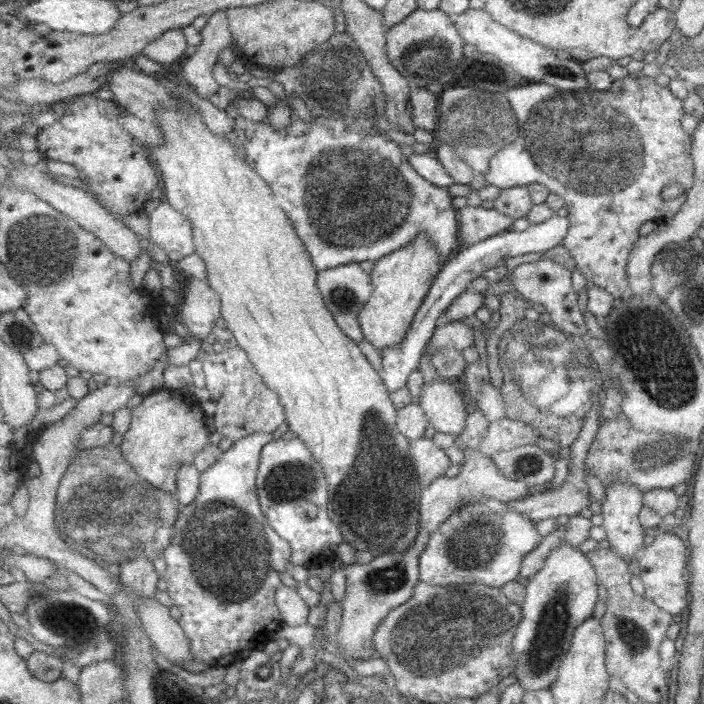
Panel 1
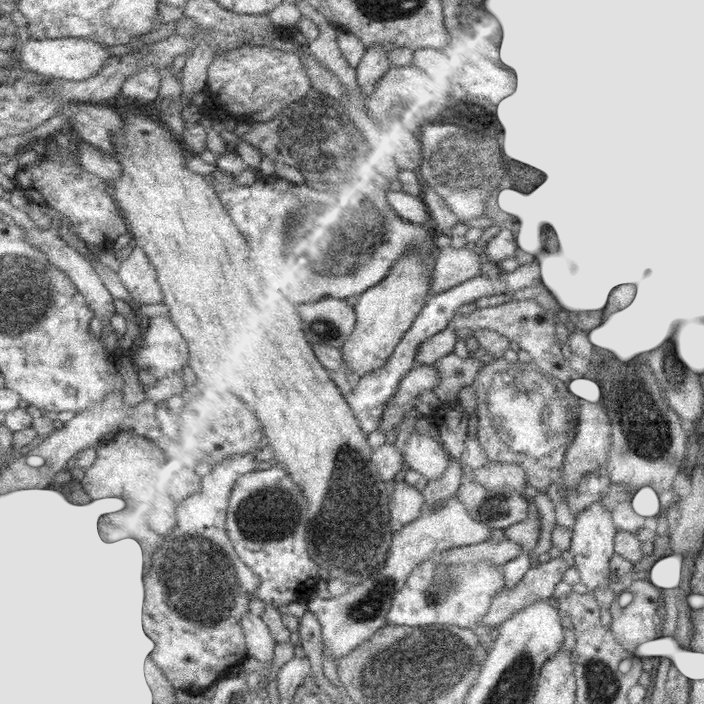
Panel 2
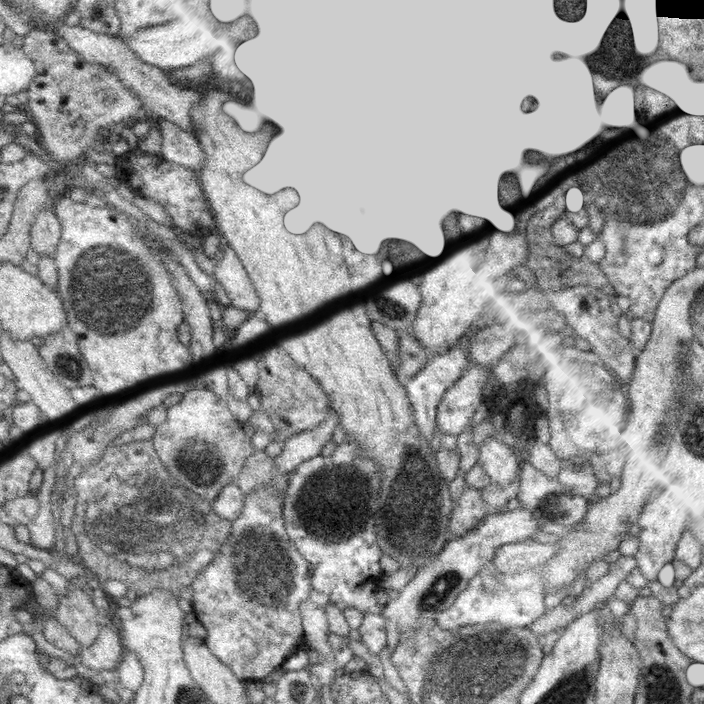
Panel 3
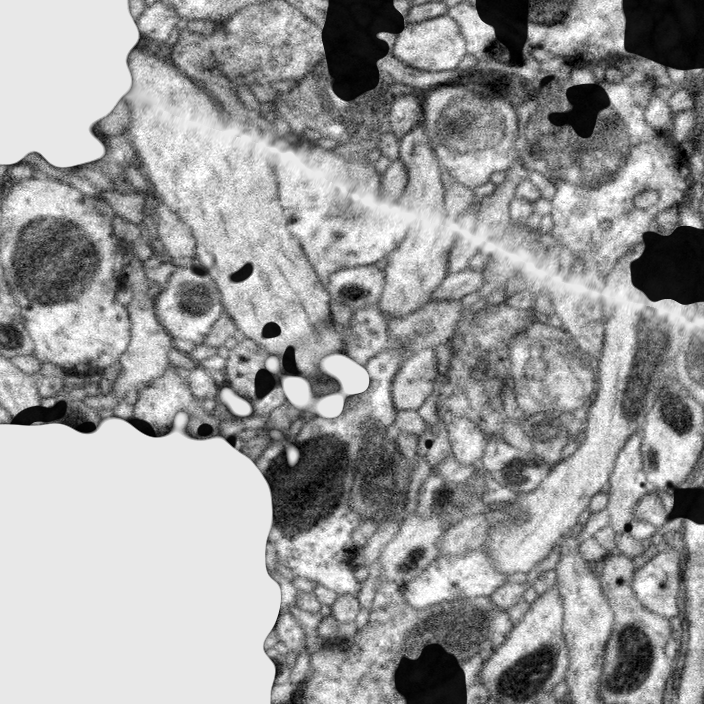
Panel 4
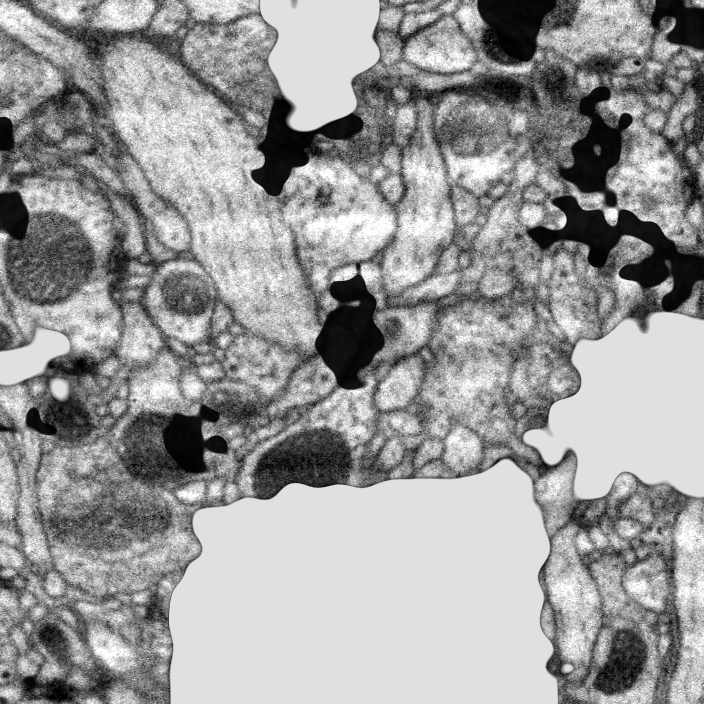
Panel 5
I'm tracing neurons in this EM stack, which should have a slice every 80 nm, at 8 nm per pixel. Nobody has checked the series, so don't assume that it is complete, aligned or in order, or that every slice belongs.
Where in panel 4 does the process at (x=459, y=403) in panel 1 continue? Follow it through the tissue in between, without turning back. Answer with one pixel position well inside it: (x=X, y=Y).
(x=467, y=441)

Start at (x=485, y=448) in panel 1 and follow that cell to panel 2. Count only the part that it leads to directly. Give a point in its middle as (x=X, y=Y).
(x=495, y=475)

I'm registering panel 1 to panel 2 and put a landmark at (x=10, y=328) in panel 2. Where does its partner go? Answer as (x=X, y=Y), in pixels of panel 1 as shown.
(x=41, y=288)

